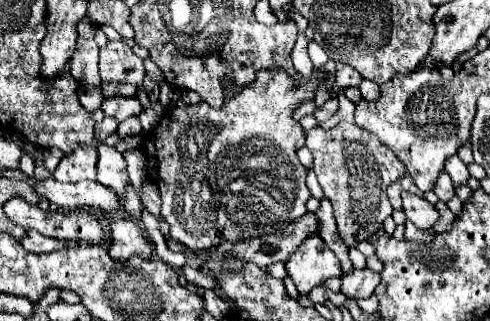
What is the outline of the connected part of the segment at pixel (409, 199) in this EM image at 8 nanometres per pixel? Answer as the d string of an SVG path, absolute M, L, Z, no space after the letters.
M403 192L401 198L403 198L403 212L407 220L411 220L417 228L431 228L439 218L435 206L429 204L425 198L419 198L417 194L411 192Z

